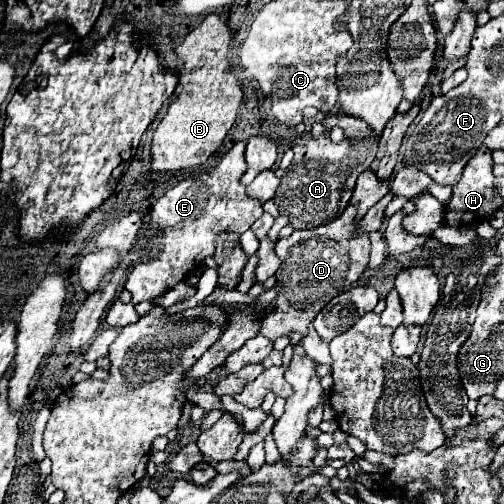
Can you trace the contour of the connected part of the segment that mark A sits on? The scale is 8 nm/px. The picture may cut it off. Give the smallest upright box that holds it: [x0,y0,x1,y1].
[274,114,378,230]

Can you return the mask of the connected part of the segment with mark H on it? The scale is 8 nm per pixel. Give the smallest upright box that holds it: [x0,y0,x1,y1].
[444,146,502,226]

